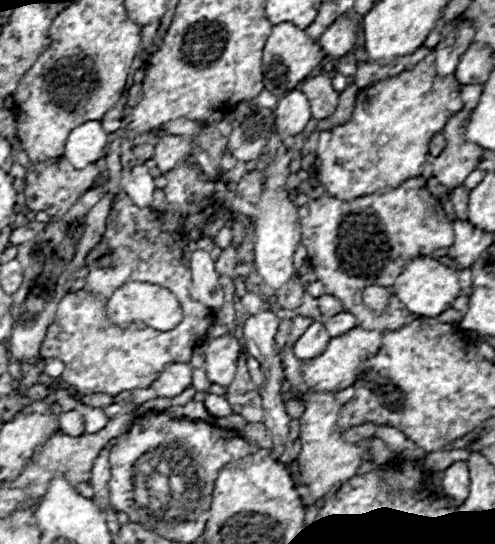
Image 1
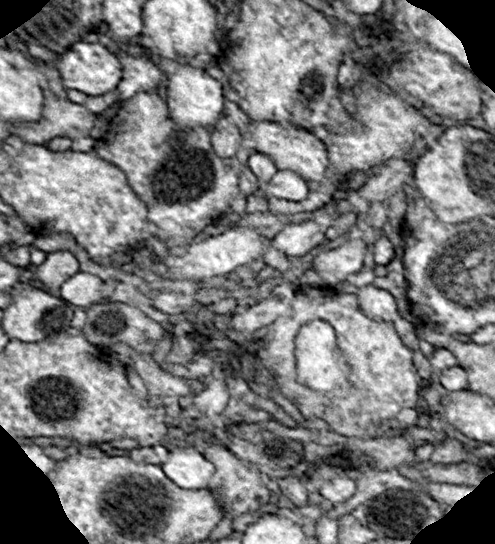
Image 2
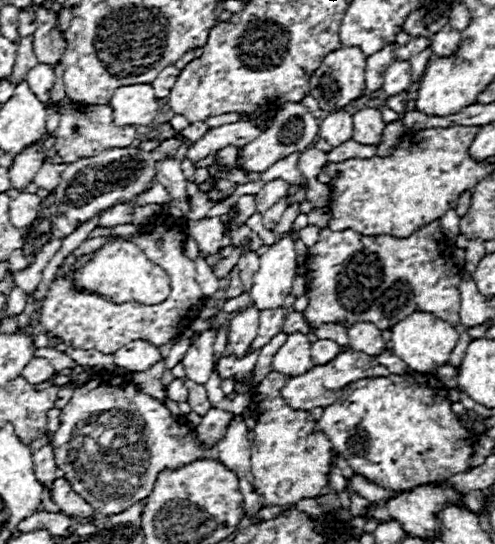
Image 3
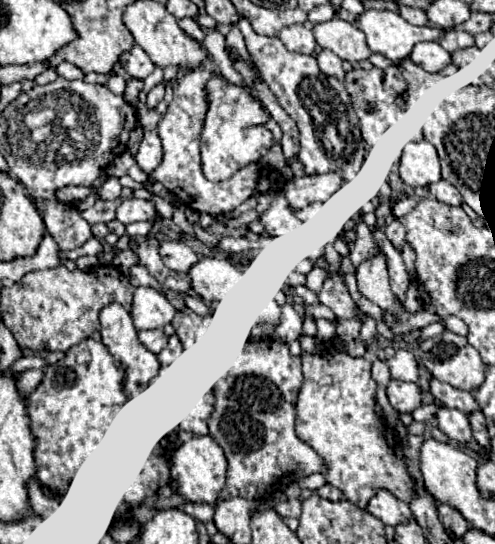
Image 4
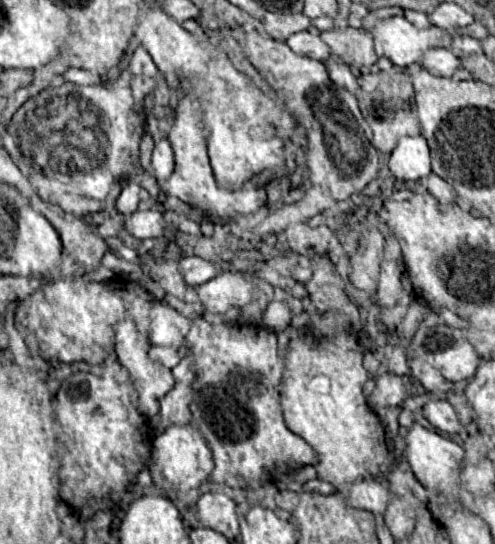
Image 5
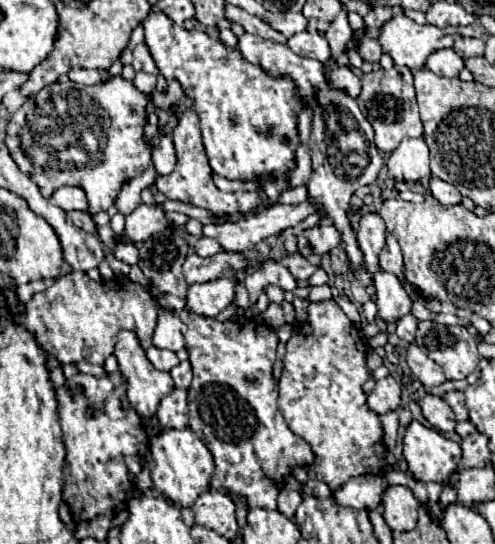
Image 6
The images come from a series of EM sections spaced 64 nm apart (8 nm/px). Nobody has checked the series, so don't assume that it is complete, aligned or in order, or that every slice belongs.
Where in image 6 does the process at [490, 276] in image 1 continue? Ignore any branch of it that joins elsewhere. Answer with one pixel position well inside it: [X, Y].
[151, 520]

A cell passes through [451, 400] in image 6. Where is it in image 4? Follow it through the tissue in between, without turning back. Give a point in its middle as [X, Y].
[478, 421]

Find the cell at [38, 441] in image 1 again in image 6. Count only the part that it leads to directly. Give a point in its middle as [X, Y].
[243, 113]

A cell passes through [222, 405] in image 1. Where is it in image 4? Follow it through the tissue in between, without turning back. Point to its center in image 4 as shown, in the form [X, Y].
[112, 190]

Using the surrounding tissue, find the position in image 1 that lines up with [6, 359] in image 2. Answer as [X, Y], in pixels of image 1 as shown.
[256, 16]

